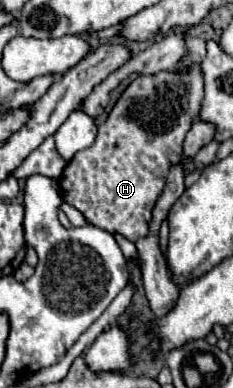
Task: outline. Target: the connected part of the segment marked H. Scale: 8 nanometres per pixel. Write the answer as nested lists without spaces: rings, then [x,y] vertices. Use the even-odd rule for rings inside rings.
[[[197,67],[189,69],[181,75],[177,69],[161,71],[157,75],[141,75],[137,77],[121,95],[107,121],[99,125],[97,139],[85,151],[79,151],[65,167],[61,187],[61,197],[73,205],[81,215],[95,227],[105,229],[109,233],[119,233],[129,241],[137,241],[145,237],[149,231],[151,209],[165,185],[165,177],[173,163],[183,159],[181,145],[191,129],[191,123],[197,119],[203,99],[203,79]]]

